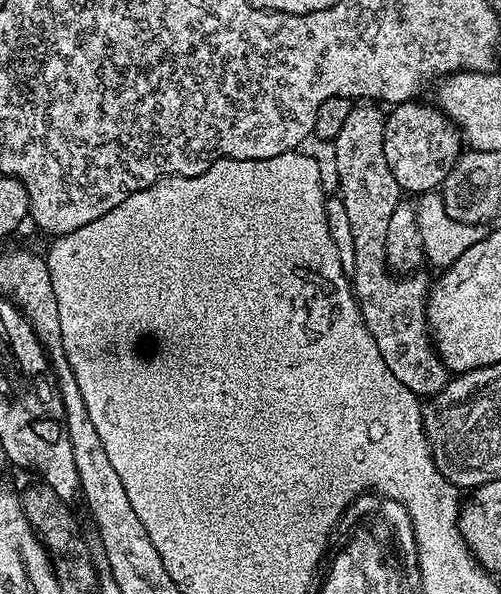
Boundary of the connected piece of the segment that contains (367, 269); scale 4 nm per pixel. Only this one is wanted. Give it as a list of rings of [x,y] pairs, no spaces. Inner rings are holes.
[[[376,104],[353,105],[350,116],[342,124],[342,132],[334,140],[336,146],[336,174],[340,177],[338,197],[344,202],[347,217],[350,219],[351,235],[354,236],[355,269],[350,281],[352,292],[356,296],[356,304],[364,327],[374,336],[374,344],[378,344],[378,352],[382,352],[382,360],[386,360],[386,368],[410,388],[421,399],[427,400],[432,395],[442,392],[450,381],[450,371],[444,366],[436,347],[430,341],[428,328],[428,295],[430,278],[424,272],[411,276],[394,276],[388,269],[386,260],[386,227],[390,224],[390,216],[394,208],[402,201],[402,191],[398,180],[394,180],[394,172],[390,172],[390,164],[386,164],[384,151],[384,120],[386,114]]]

